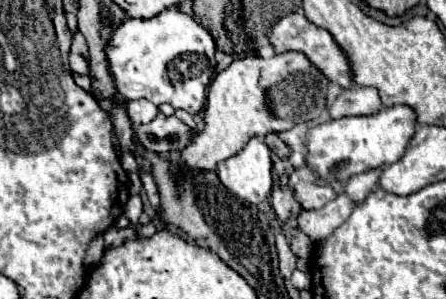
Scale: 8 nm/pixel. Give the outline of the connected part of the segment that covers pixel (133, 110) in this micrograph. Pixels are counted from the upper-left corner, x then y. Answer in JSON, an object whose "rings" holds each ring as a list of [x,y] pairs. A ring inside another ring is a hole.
{"rings":[[[132,100],[132,102],[126,102],[126,112],[132,124],[146,124],[146,122],[152,122],[154,116],[158,114],[158,106],[154,106],[148,100]]]}

